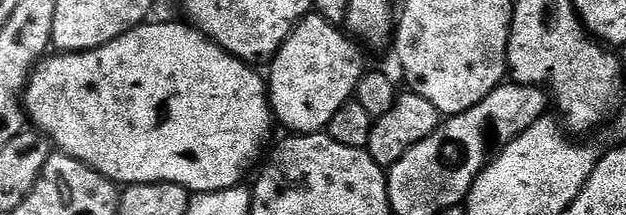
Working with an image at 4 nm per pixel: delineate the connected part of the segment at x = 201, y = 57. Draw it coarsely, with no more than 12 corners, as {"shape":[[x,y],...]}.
{"shape":[[196,26],[42,58],[23,111],[118,185],[231,189],[267,83]]}

